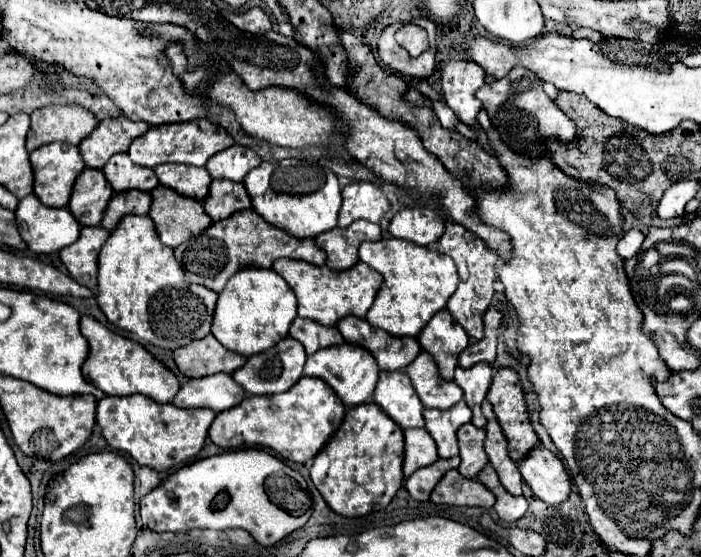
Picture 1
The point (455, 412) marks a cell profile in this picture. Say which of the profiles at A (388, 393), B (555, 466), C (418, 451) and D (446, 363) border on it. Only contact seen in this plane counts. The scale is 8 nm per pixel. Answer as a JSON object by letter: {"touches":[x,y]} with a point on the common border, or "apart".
{"A":{"touches":[423,417]},"B":"apart","C":{"touches":[433,440]},"D":"apart"}

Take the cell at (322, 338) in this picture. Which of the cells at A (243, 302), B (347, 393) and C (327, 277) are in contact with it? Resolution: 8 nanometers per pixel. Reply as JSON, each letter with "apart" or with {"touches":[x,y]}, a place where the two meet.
{"A":{"touches":[290,324]},"B":{"touches":[326,347]},"C":{"touches":[316,321]}}

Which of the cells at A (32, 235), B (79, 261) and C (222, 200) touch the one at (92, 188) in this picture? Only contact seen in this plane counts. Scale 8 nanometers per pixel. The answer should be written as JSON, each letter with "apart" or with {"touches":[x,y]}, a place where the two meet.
{"A":{"touches":[74,217]},"B":{"touches":[90,226]},"C":"apart"}

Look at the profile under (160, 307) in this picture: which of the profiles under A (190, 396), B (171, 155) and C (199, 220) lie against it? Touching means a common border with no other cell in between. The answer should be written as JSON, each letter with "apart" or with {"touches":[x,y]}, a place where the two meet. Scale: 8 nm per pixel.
{"A":"apart","B":"apart","C":{"touches":[157,233]}}

